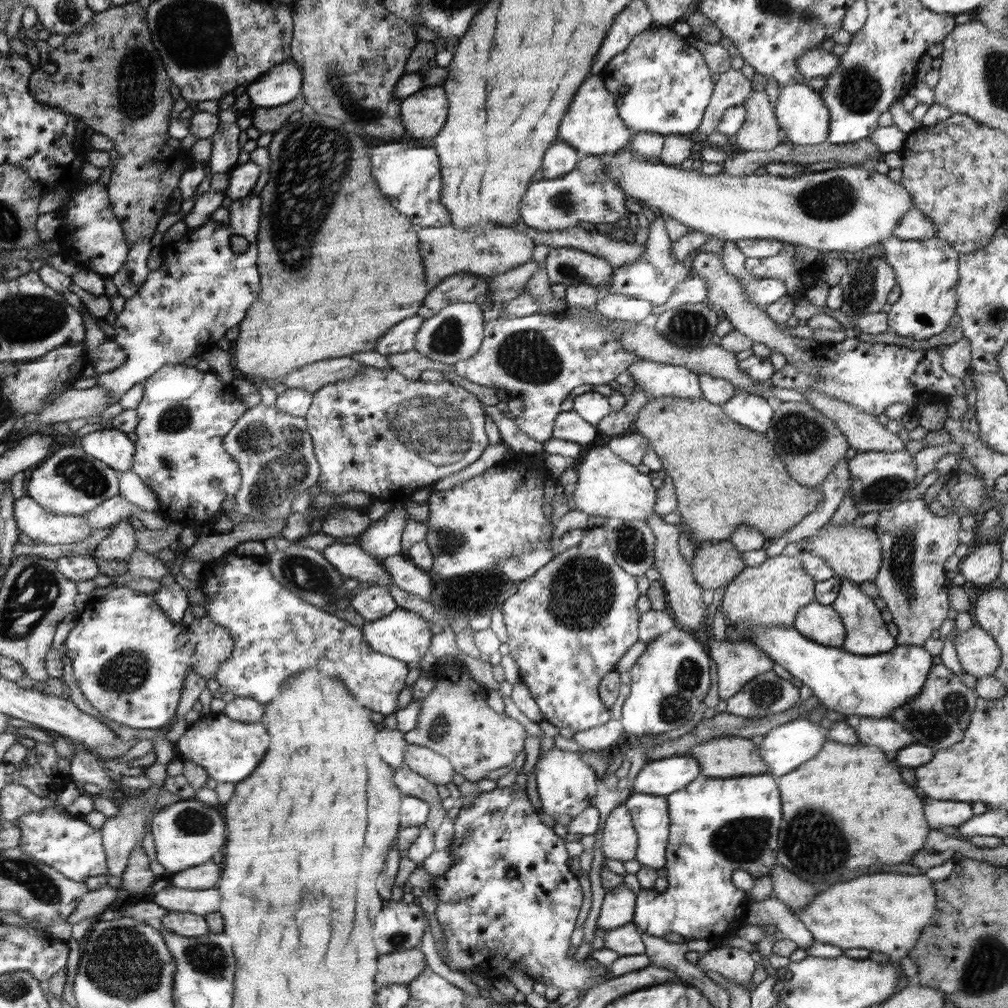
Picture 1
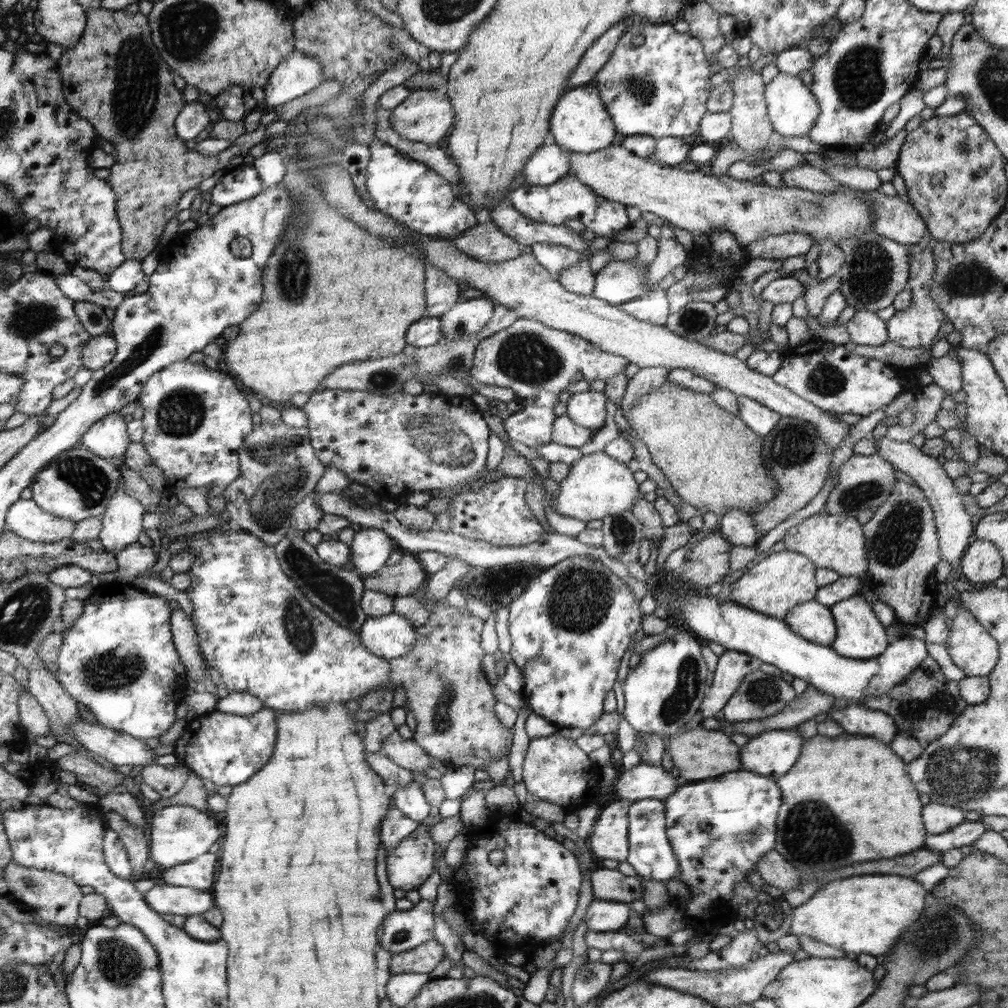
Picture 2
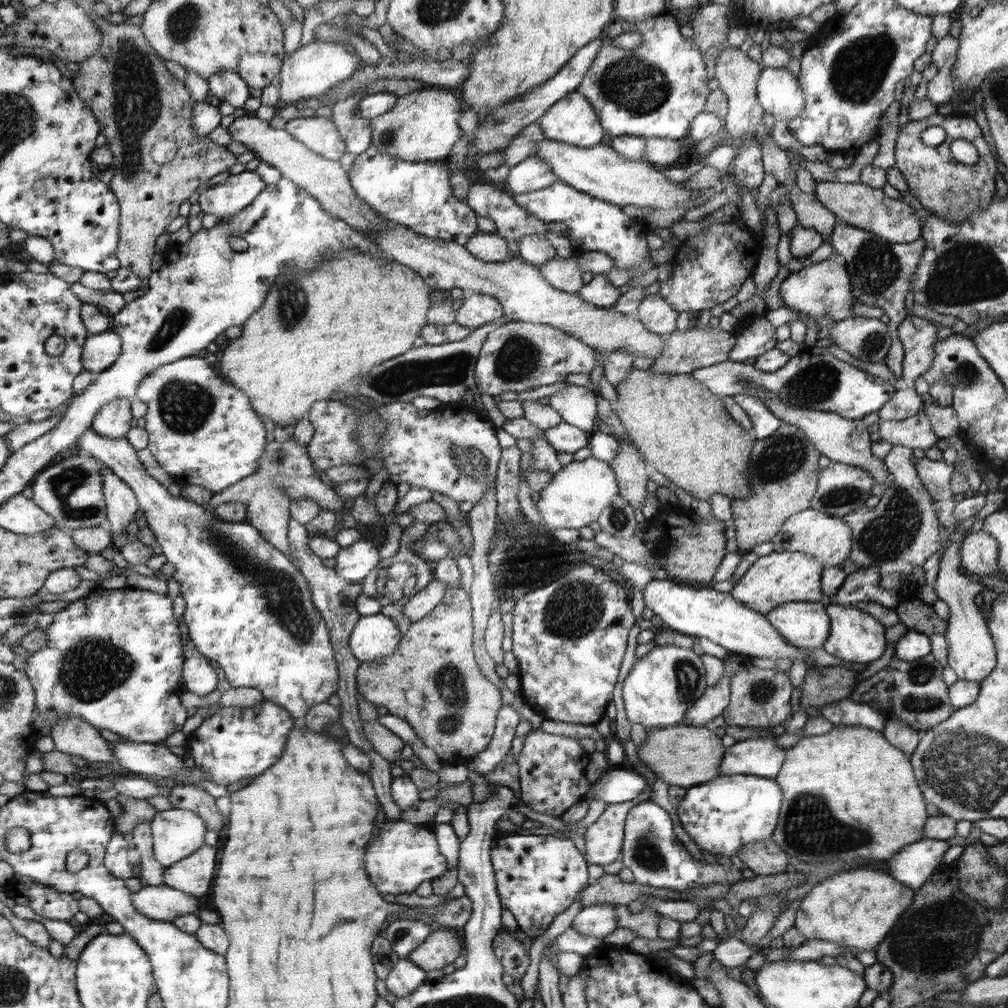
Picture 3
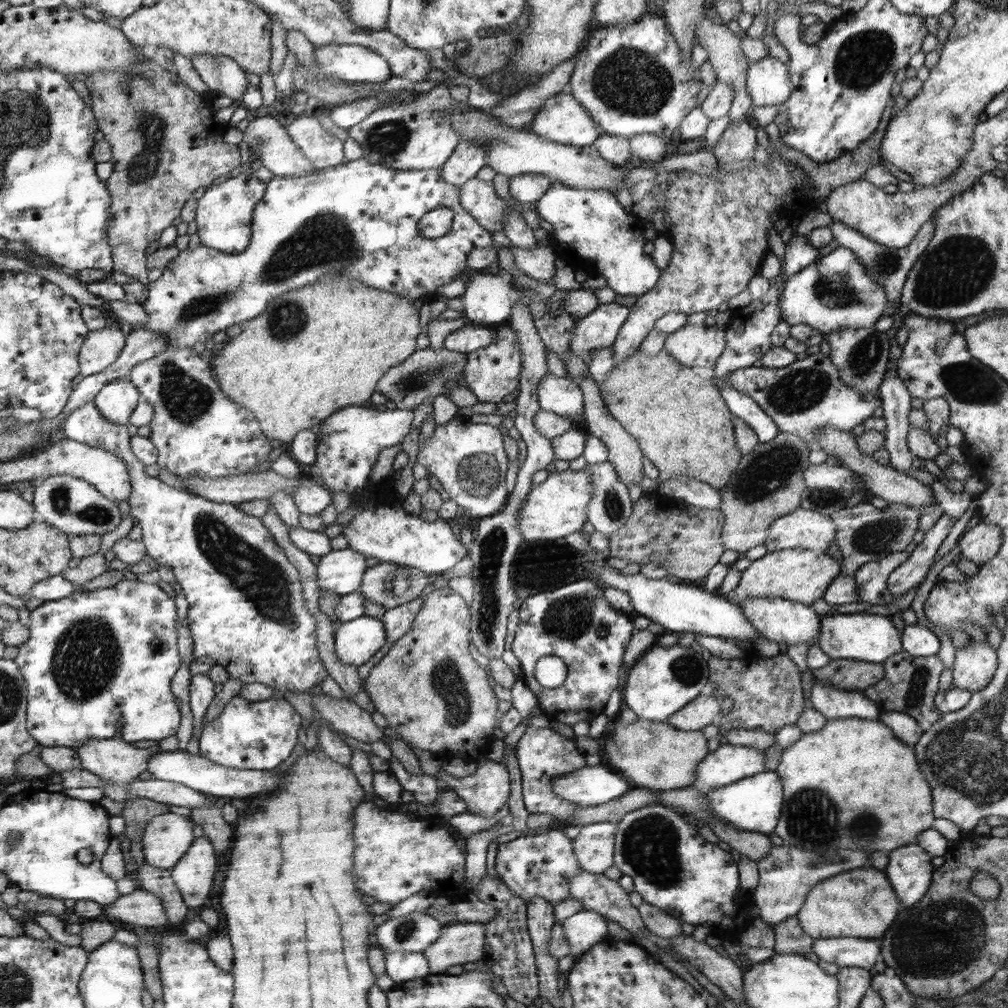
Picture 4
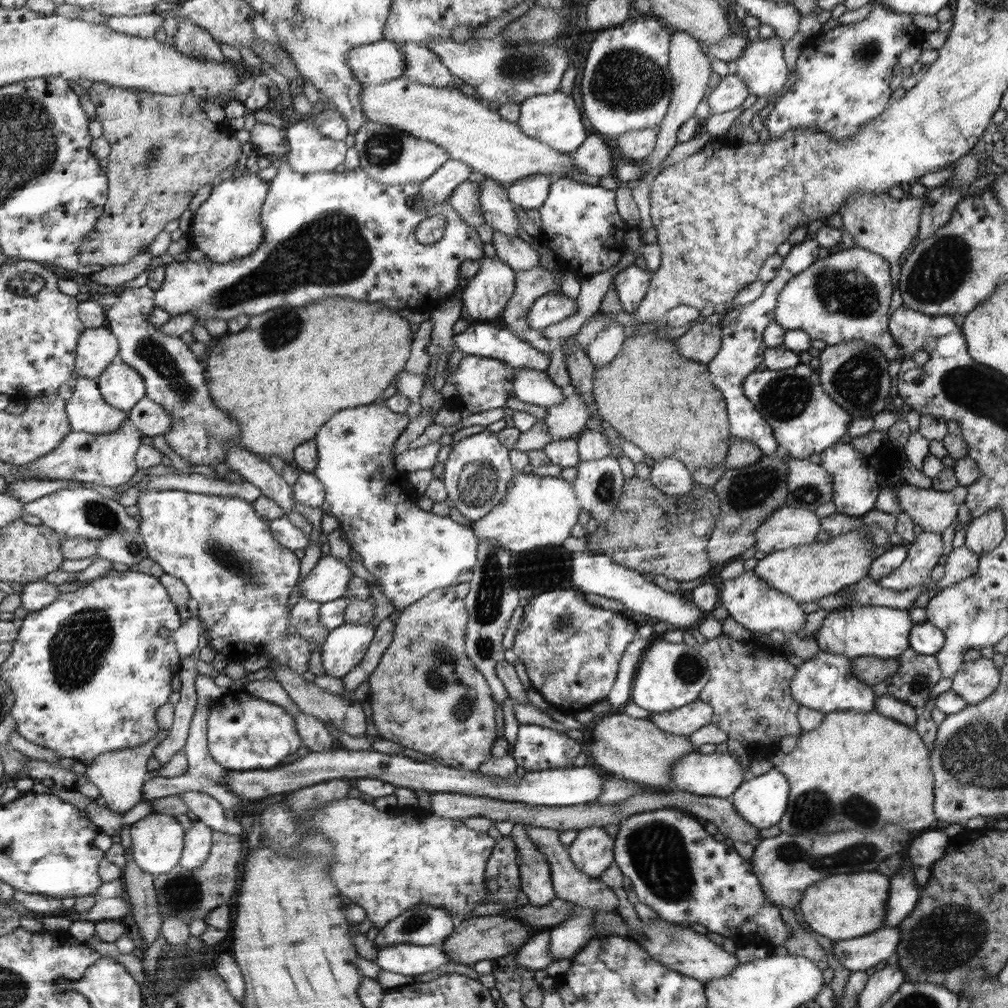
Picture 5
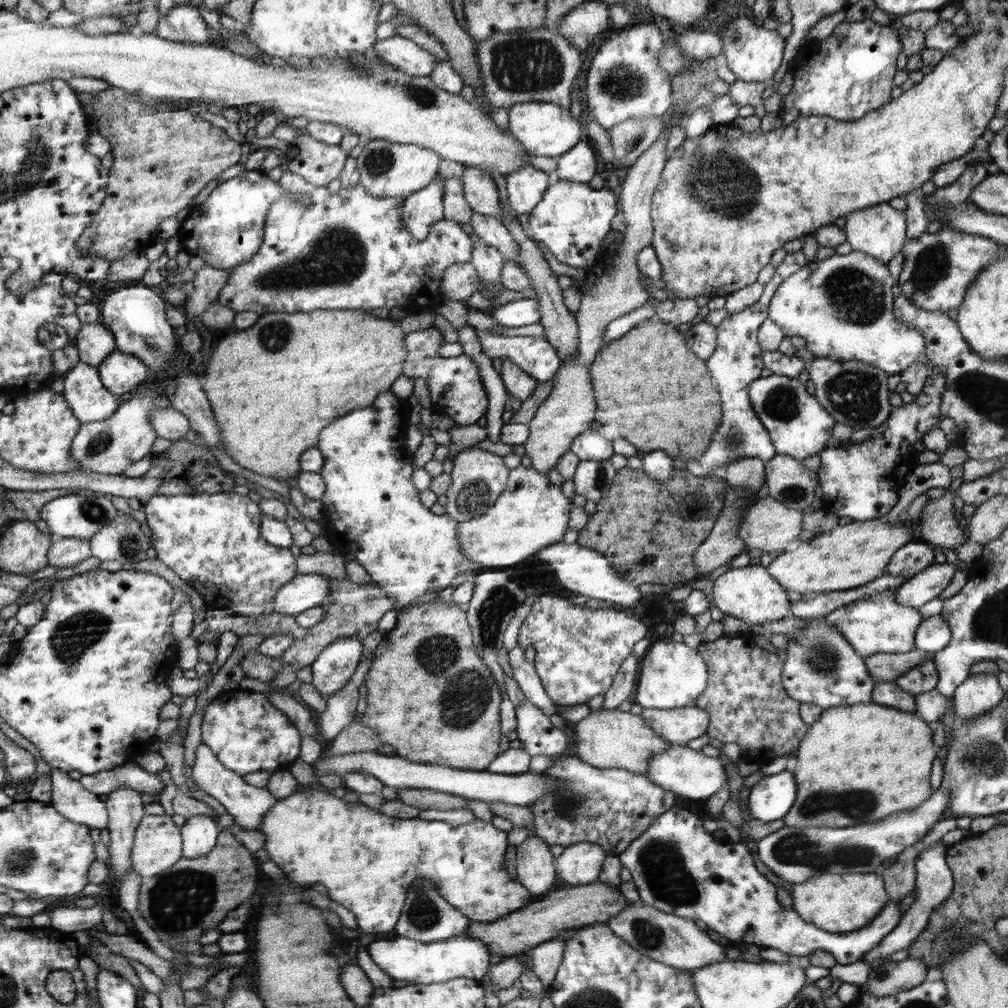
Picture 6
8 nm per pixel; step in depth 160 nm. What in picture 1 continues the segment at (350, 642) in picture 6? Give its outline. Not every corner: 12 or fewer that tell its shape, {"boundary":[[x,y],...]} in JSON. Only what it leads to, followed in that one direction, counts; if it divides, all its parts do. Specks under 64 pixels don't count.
{"boundary":[[398,608],[366,621],[375,651],[415,665],[429,651],[430,623]]}

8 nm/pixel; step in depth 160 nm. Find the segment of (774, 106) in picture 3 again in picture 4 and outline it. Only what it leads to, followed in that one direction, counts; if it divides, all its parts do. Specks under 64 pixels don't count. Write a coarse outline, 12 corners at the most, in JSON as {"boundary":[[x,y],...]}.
{"boundary":[[772,57],[750,64],[754,106],[790,99],[788,68]]}

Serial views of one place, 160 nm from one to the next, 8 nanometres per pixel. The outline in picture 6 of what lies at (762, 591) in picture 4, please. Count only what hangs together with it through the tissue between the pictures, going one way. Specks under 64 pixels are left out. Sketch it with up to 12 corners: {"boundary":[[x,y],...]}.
{"boundary":[[843,521],[766,571],[786,590],[853,590],[920,540],[907,521]]}

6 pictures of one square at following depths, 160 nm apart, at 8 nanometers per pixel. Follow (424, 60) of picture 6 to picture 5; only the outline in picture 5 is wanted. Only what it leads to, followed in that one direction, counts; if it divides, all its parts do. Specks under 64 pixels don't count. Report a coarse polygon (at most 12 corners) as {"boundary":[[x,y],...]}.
{"boundary":[[382,39],[350,50],[354,79],[385,85],[404,77],[397,42]]}

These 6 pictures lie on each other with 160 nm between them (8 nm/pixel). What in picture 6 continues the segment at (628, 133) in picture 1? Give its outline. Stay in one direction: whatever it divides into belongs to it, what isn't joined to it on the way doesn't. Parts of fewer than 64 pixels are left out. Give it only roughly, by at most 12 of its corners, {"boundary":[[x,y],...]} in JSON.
{"boundary":[[552,102],[508,109],[510,133],[534,156],[562,156],[582,126]]}

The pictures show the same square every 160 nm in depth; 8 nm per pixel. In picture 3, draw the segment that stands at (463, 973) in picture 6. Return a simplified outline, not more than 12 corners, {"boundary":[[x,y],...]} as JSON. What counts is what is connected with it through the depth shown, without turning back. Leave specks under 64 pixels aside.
{"boundary":[[407,957],[388,974],[387,989],[410,996],[425,981],[427,971]]}

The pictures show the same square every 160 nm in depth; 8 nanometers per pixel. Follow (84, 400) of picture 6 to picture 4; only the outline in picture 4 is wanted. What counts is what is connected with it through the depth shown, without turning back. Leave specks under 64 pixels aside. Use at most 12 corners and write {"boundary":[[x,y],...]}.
{"boundary":[[91,401],[66,438],[127,464],[193,658],[277,698],[329,672],[261,517],[146,474]]}

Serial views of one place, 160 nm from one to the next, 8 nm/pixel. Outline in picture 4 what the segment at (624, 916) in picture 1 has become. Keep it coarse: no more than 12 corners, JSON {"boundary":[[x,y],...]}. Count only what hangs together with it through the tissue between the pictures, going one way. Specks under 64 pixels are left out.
{"boundary":[[582,909],[561,925],[570,955],[580,957],[608,935],[608,919]]}

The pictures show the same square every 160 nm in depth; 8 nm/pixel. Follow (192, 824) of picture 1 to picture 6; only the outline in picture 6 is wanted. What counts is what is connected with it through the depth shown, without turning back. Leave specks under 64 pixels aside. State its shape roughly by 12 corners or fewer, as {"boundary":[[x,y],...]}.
{"boundary":[[145,815],[131,867],[143,877],[182,860],[172,817]]}

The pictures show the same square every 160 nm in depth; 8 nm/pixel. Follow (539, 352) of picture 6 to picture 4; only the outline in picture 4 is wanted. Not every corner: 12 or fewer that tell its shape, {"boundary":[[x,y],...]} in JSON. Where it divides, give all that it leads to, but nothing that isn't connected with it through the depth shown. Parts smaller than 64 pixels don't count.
{"boundary":[[466,324],[443,348],[470,354],[491,345],[496,330]]}

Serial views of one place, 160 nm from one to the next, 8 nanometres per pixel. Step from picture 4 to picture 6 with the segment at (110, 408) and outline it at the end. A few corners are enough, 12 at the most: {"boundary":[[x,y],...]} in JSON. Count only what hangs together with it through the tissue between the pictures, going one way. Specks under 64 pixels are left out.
{"boundary":[[120,351],[98,366],[105,389],[119,399],[144,384],[142,359]]}

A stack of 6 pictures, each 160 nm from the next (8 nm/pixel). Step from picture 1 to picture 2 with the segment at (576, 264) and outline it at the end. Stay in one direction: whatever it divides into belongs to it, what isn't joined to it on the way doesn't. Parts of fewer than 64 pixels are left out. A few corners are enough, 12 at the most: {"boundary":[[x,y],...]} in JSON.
{"boundary":[[537,243],[532,255],[555,277],[581,260],[567,246]]}

